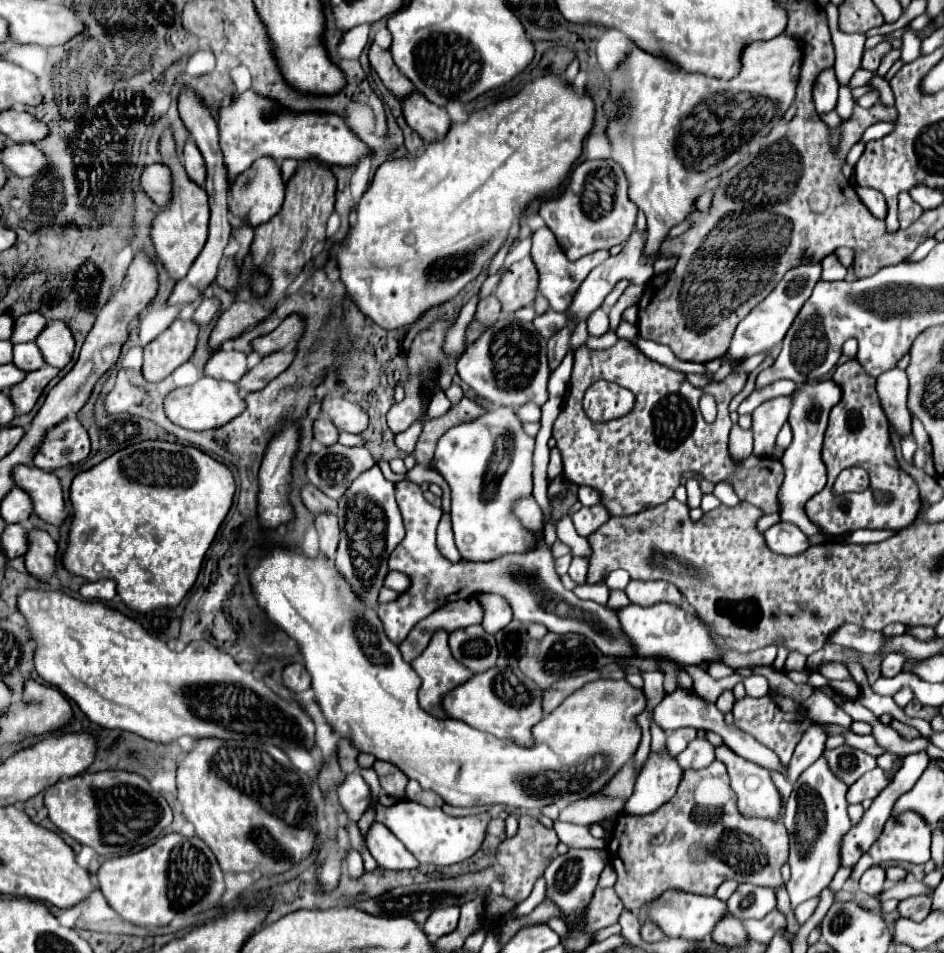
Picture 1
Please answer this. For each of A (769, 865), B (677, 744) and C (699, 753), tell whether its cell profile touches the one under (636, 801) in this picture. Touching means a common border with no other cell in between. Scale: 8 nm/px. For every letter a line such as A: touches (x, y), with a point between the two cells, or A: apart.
A: touches (661, 805)
B: touches (670, 754)
C: touches (679, 763)

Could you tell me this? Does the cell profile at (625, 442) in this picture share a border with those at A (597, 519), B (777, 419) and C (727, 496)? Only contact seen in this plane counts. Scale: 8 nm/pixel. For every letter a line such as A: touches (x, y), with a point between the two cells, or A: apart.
A: touches (605, 508)
B: touches (761, 455)
C: touches (732, 487)

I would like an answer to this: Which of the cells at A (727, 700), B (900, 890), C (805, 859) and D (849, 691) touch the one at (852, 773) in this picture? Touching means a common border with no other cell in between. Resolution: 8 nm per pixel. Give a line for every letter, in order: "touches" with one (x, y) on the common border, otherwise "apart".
A: apart
B: apart
C: touches (833, 771)
D: apart

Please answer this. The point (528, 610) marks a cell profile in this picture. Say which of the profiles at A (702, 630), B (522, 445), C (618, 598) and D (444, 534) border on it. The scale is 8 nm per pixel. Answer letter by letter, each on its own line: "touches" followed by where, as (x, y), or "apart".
A: touches (627, 635)
B: touches (502, 556)
C: touches (611, 608)
D: touches (437, 545)

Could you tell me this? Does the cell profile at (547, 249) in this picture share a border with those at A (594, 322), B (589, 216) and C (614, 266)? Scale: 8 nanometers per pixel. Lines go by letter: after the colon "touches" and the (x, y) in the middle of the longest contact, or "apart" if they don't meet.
A: apart
B: touches (563, 250)
C: touches (583, 281)

